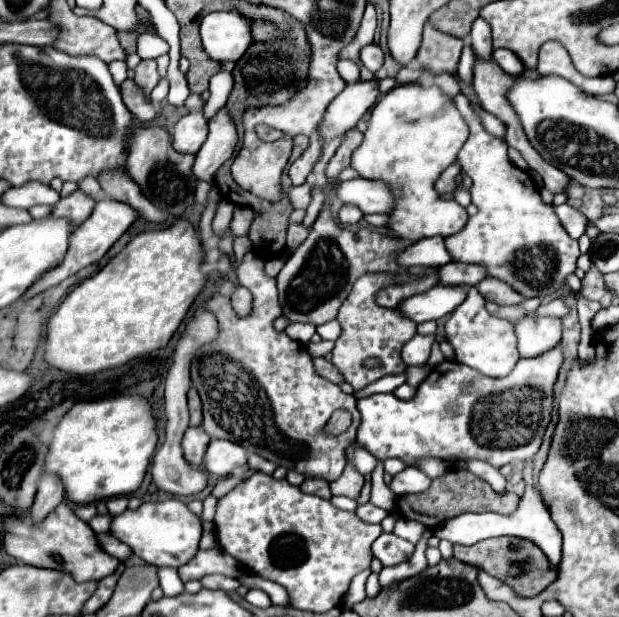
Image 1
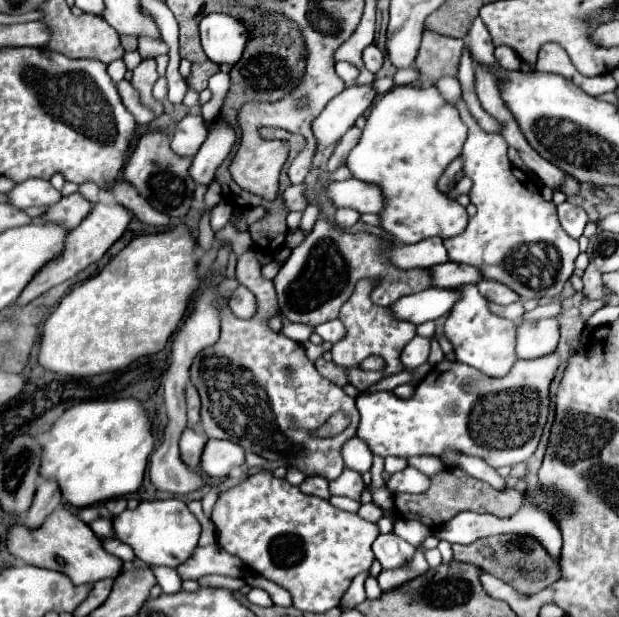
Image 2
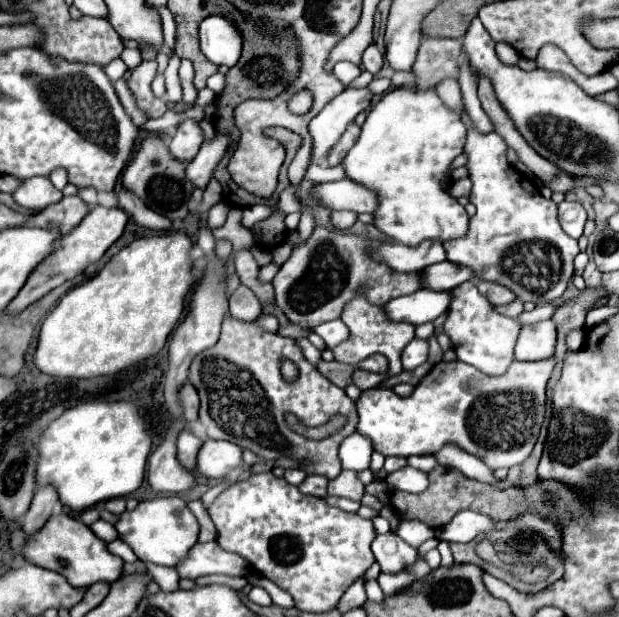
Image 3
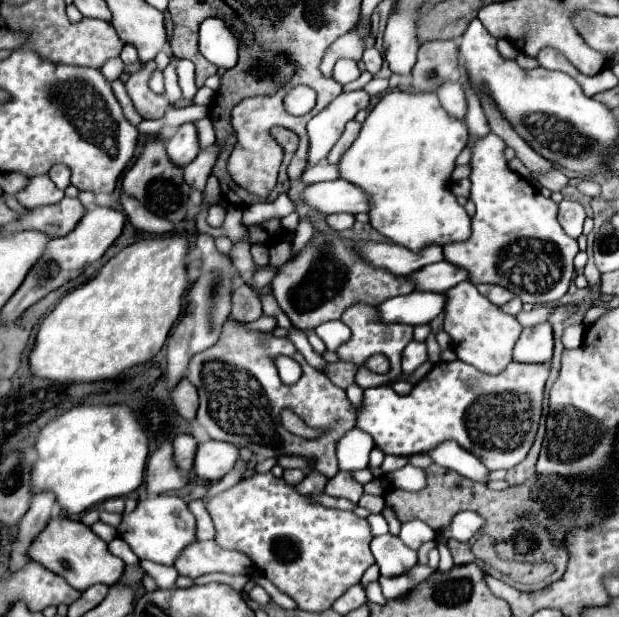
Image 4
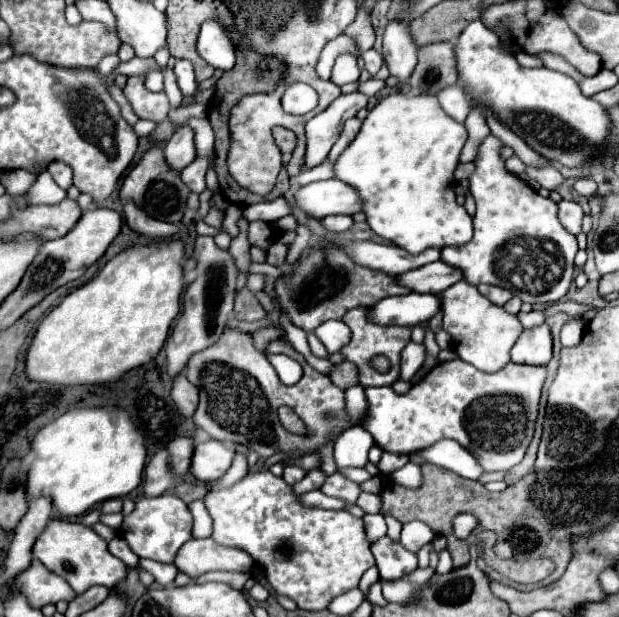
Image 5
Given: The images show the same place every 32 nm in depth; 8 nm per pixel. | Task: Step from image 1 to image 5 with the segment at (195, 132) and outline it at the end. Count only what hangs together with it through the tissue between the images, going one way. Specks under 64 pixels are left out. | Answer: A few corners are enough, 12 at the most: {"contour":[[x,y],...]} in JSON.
{"contour":[[180,126],[166,142],[166,164],[180,172],[194,158],[192,128]]}

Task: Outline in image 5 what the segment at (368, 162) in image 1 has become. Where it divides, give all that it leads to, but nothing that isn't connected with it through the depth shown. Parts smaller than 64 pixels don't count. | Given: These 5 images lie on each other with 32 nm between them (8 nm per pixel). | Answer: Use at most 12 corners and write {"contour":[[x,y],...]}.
{"contour":[[390,94],[332,162],[412,254],[474,228],[450,186],[466,128]]}

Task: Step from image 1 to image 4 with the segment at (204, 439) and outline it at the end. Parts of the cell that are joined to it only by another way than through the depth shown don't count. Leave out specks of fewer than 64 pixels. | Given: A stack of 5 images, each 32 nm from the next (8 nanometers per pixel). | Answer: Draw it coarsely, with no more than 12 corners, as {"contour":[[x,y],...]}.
{"contour":[[178,434],[172,442],[176,466],[190,472],[196,454],[196,440]]}

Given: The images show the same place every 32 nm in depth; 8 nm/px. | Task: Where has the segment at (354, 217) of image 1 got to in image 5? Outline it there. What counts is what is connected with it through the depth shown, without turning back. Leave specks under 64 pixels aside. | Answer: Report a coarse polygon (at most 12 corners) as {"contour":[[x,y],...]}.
{"contour":[[326,216],[322,226],[330,232],[344,232],[352,226],[352,218]]}

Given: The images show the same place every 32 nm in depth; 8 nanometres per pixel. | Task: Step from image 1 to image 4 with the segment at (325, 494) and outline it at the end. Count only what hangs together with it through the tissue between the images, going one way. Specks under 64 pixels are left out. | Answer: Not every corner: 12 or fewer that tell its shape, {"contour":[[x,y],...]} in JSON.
{"contour":[[312,470],[296,484],[300,494],[322,492],[326,476]]}

